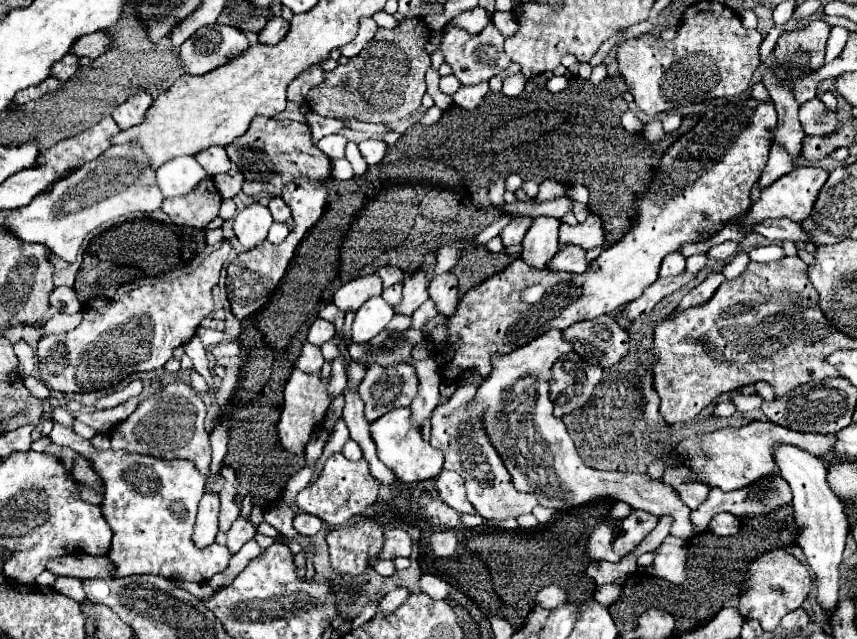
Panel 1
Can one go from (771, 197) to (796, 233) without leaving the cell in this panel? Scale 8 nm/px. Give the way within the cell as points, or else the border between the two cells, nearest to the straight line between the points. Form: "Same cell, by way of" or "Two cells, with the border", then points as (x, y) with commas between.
Two cells, with the border (750, 231), (754, 229), (756, 224), (772, 218), (786, 217), (799, 223)

